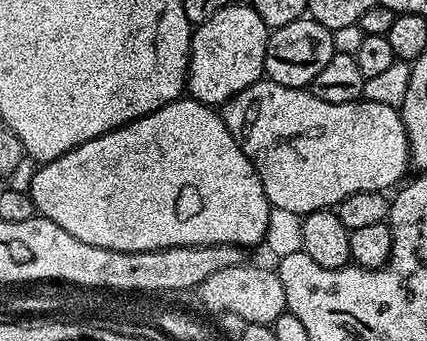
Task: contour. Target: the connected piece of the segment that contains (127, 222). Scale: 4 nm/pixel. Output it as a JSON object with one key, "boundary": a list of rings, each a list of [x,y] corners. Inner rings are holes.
{"boundary":[[[181,99],[172,101],[166,107],[154,111],[150,115],[140,117],[132,121],[129,125],[118,127],[106,135],[98,135],[53,161],[45,161],[39,166],[40,169],[32,177],[32,182],[26,185],[28,193],[31,194],[33,204],[39,216],[48,217],[62,231],[74,235],[82,243],[90,243],[94,247],[103,249],[113,249],[114,251],[126,251],[127,253],[137,253],[138,251],[158,251],[159,249],[169,249],[170,247],[186,247],[187,245],[238,245],[249,247],[256,245],[260,240],[269,236],[268,216],[270,206],[266,199],[266,191],[262,187],[262,179],[250,163],[250,159],[238,147],[234,135],[226,127],[223,116],[213,106],[203,105],[201,101],[191,99]]]}

